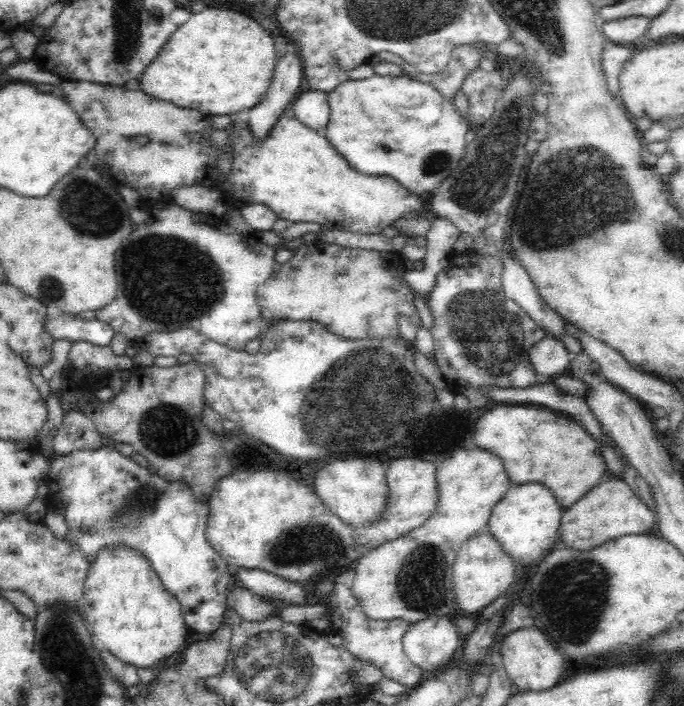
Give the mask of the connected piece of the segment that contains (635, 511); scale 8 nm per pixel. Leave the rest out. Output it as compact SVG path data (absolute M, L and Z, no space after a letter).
M609 473L574 504L563 509L559 544L576 550L590 550L619 536L648 533L655 523L652 512L634 494L629 484Z

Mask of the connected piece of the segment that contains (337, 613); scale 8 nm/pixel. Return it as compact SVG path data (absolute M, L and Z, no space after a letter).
M354 567L344 570L338 578L334 578L336 580L336 588L330 592L327 603L327 608L330 609L330 632L338 634L342 638L342 646L354 653L354 656L358 657L360 661L376 665L382 671L384 677L399 682L402 686L413 688L426 677L426 673L416 666L404 652L401 640L412 622L402 619L374 620L368 618L354 596L354 579Z

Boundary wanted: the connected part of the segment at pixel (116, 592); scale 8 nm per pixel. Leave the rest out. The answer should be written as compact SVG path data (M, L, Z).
M102 547L97 552L84 579L80 608L92 633L95 647L112 652L122 662L136 668L156 668L160 666L160 662L179 656L190 642L187 638L190 629L183 619L178 599L164 589L158 573L142 552L130 547Z

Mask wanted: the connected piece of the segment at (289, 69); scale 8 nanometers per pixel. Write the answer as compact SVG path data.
M294 48L290 54L284 54L284 58L278 60L273 76L264 100L249 110L247 123L255 140L266 138L276 120L290 112L290 105L301 93L300 82L304 69L301 57Z

